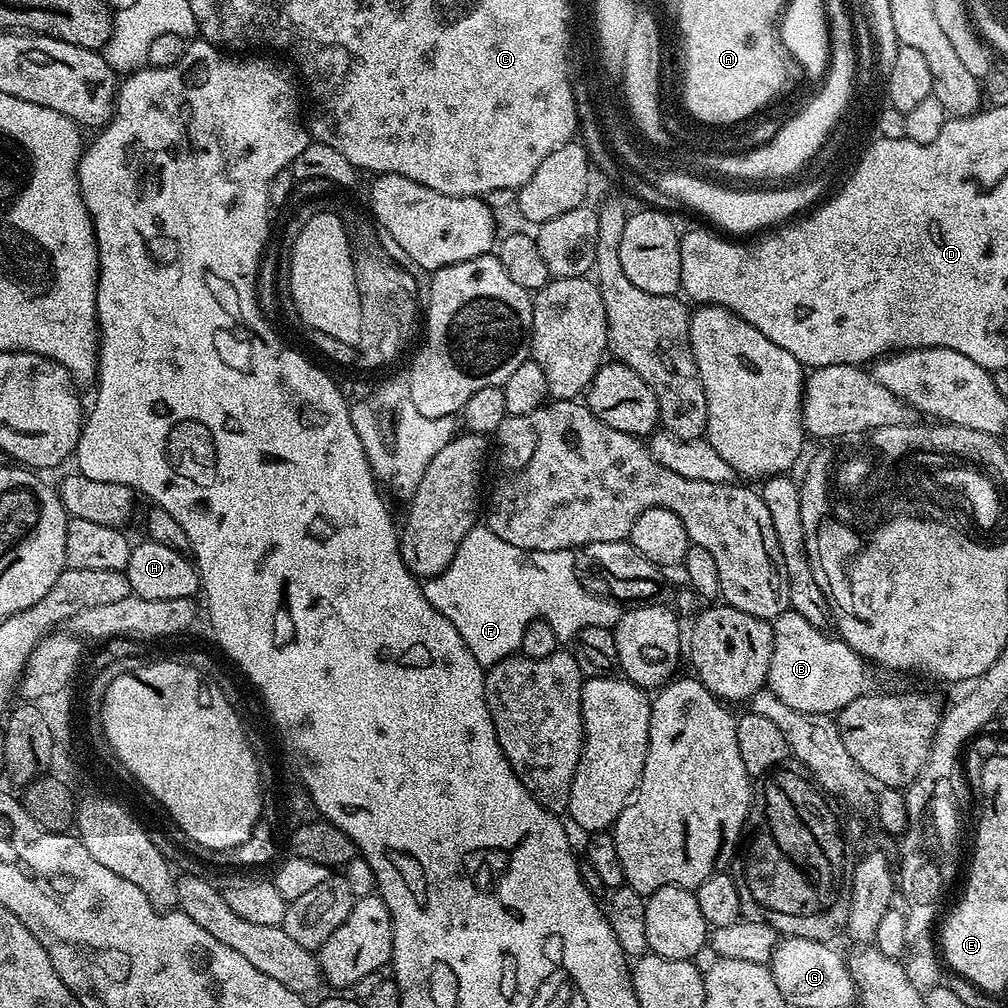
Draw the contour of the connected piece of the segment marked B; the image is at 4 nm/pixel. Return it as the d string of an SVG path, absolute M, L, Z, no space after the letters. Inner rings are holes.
M791 610L777 616L771 625L774 650L767 687L786 706L803 712L835 714L869 691L869 665L846 641L810 626L802 614Z

